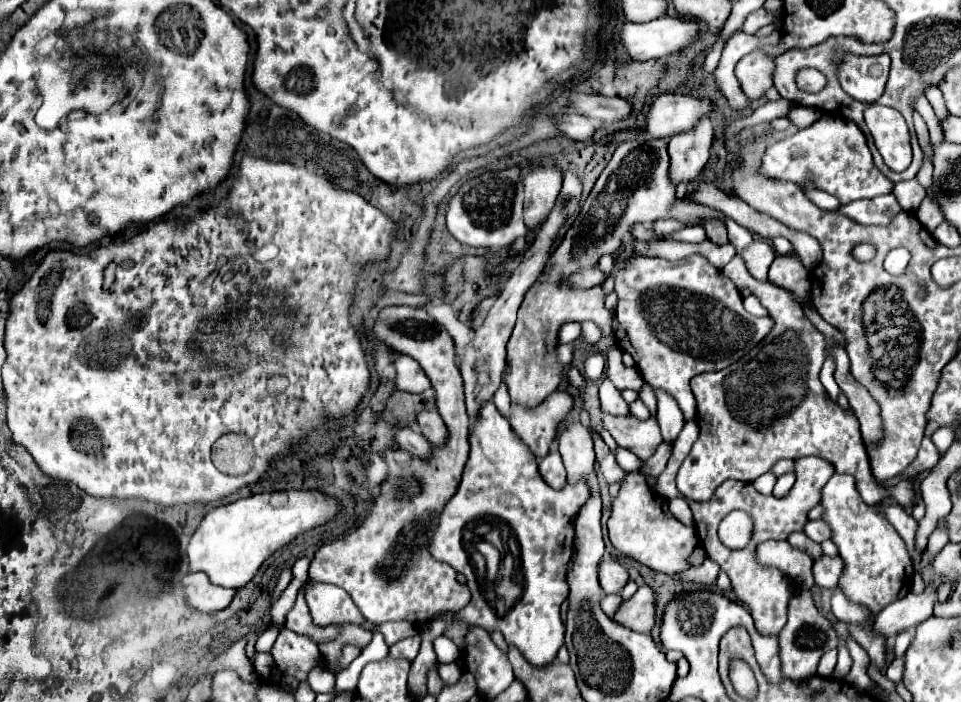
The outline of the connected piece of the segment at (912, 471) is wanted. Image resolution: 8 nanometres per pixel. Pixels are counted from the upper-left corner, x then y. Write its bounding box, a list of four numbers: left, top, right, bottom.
[900,436,940,480]

